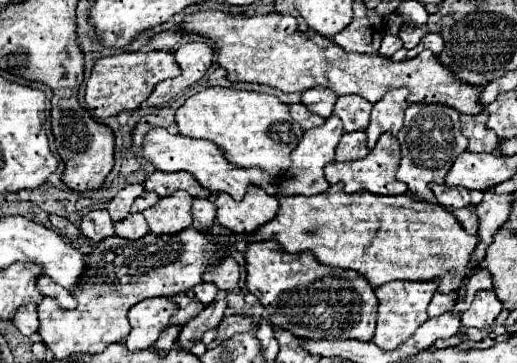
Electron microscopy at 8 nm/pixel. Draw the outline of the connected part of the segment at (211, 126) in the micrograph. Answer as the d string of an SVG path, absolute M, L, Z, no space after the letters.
M209 87L191 95L175 113L179 133L201 137L223 149L223 155L239 167L261 167L273 177L283 175L291 165L291 151L303 137L303 129L291 119L289 107L275 95Z

